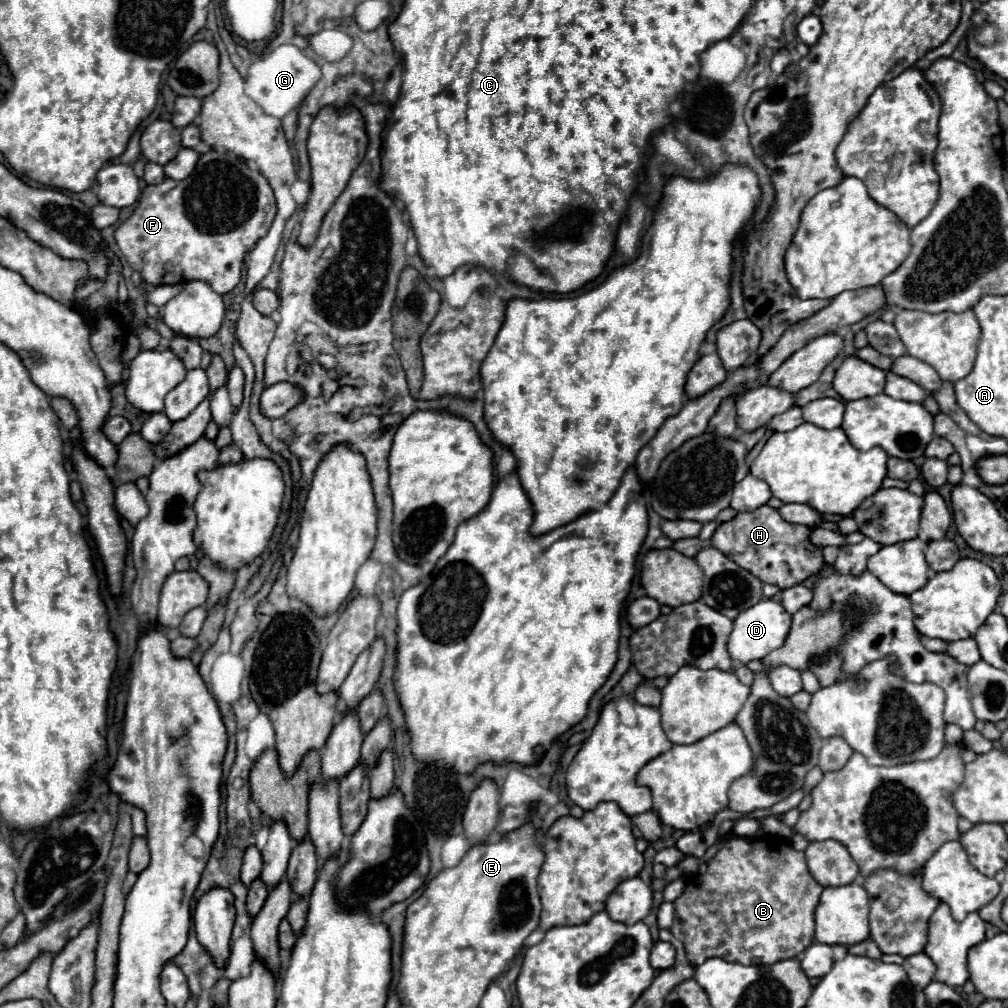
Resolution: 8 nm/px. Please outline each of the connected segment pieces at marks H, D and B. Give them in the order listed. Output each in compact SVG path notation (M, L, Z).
M761 506L753 512L739 512L733 520L719 524L711 538L711 544L741 568L757 576L761 582L775 584L783 590L803 582L823 566L821 548L809 542L809 534L811 528L789 524L779 516L777 510Z
M765 598L755 606L751 606L749 610L741 612L741 616L733 620L733 632L729 636L729 656L737 662L761 660L785 642L789 628L791 628L791 614L787 614L779 602Z
M733 836L725 842L721 842L717 854L707 862L707 884L693 884L693 894L681 894L673 904L675 904L675 920L673 920L673 926L671 926L671 934L683 942L685 946L685 954L687 954L687 960L693 964L693 966L699 966L703 964L705 960L709 958L723 958L727 962L739 962L739 964L745 964L745 966L761 966L761 964L775 964L777 960L787 960L787 958L797 958L803 950L807 950L813 942L813 936L811 936L811 930L815 930L815 920L811 920L817 904L819 904L819 896L823 892L823 886L811 878L809 874L809 868L805 864L805 854L803 852L797 852L795 848L791 848L791 842L789 840L783 840L783 838L753 838L753 840L747 840L747 838L739 838L739 836Z

